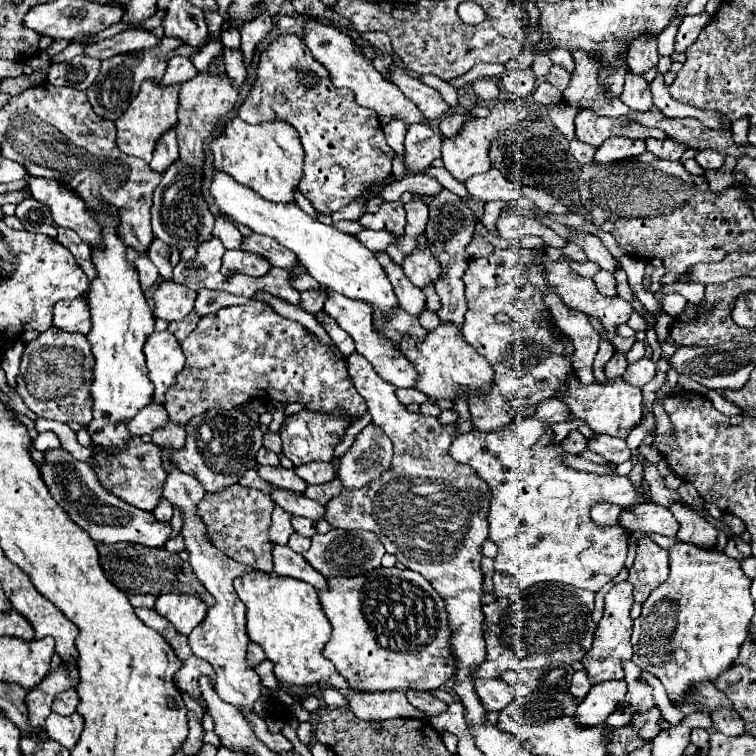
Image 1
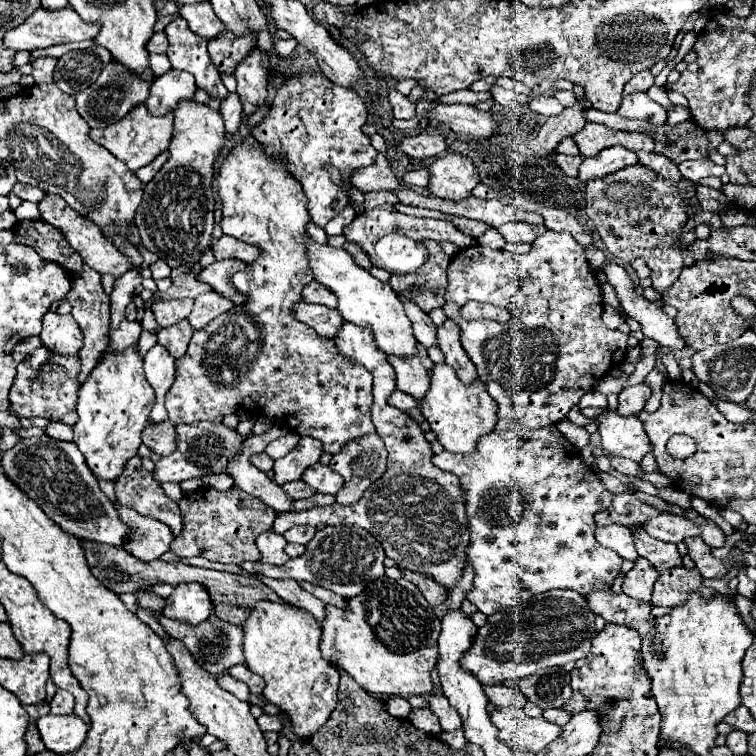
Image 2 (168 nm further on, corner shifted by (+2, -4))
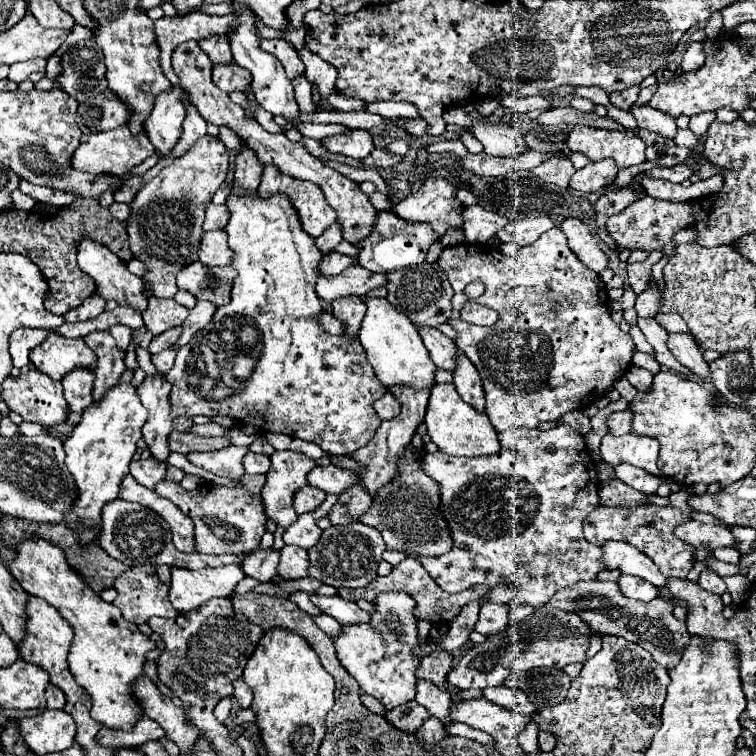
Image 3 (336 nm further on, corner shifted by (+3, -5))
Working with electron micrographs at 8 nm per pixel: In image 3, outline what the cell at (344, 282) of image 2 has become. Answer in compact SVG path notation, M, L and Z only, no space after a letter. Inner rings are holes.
M362 297L362 301L368 307L368 311L360 329L360 343L380 383L388 389L392 385L410 385L416 389L422 389L424 385L432 387L436 383L434 381L436 365L434 361L430 361L430 355L426 353L426 347L420 339L420 333L416 331L414 325L410 325L410 319L398 309L394 309L394 305L390 305L388 299Z

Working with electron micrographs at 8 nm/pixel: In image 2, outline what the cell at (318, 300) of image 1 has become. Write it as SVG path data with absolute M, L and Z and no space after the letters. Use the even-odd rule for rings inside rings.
M311 280L307 284L307 288L303 290L303 300L309 304L321 304L327 308L335 308L337 300L335 294L329 288L323 288L323 284L319 284L317 280Z

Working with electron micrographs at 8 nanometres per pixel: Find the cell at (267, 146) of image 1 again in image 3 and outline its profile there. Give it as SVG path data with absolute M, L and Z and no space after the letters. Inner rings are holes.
M238 189L238 193L228 195L226 207L230 221L224 229L236 253L232 267L238 271L232 285L232 301L218 307L214 319L186 347L178 349L174 367L166 373L166 379L172 383L170 415L228 415L240 419L244 425L254 425L260 433L272 431L312 441L328 455L350 455L358 451L374 437L382 419L372 405L388 391L380 385L358 341L326 335L314 321L322 311L322 301L314 285L318 281L318 263L324 255L316 247L314 237L302 229L290 197L284 193L262 199L258 193L250 195L246 189Z

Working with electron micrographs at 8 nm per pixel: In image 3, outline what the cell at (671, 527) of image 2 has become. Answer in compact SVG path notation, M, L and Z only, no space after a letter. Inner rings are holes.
M686 521L674 529L674 535L696 549L718 549L718 547L730 547L734 545L732 533L722 523L698 523L698 521Z

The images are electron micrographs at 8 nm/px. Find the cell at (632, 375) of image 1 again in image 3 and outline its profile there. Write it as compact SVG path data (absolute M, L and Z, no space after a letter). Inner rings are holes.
M624 409L624 411L612 413L606 423L608 423L608 431L610 433L626 435L626 433L632 431L632 411L630 409Z

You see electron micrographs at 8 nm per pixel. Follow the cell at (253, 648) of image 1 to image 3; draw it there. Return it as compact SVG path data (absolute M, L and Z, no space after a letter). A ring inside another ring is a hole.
M242 677L234 681L234 699L238 701L238 705L240 705L242 709L248 709L248 707L250 707L250 703L252 703L252 699L254 699L252 689L244 683L244 679L242 679Z

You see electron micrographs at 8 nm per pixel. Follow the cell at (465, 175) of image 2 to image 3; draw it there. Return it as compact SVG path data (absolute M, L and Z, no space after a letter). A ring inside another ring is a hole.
M428 177L420 191L402 199L394 211L406 221L430 223L438 237L442 237L448 227L462 225L464 205L456 197L458 189L446 177Z

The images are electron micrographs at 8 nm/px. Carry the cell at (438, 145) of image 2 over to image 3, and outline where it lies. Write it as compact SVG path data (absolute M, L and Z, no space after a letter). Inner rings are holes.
M378 147L378 149L374 149L374 151L364 159L364 165L366 165L366 167L374 167L374 169L378 169L378 167L394 167L394 165L398 165L402 159L404 159L402 155L396 155L396 153L390 153L390 151Z

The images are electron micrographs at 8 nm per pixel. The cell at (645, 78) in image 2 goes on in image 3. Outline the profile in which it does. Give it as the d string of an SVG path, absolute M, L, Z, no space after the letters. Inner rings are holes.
M634 85L634 87L628 87L626 91L612 93L612 95L610 95L610 103L612 103L614 107L618 107L618 109L626 109L626 111L628 111L628 109L636 103L640 89L642 89L640 85Z

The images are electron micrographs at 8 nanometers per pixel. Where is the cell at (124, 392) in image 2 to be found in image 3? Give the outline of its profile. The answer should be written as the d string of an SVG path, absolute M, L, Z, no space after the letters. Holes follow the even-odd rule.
M116 383L100 401L94 401L84 409L80 423L74 425L72 435L64 441L66 467L74 475L80 491L78 501L74 503L74 513L66 517L66 527L76 529L84 543L94 541L96 537L92 525L102 523L102 505L118 497L120 481L128 473L138 439L142 439L142 425L146 417L148 411L138 399L138 389L132 383Z

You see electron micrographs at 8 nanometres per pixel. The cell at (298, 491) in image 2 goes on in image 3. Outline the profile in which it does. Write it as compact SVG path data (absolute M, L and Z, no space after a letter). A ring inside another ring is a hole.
M306 485L298 493L294 493L294 509L296 509L296 513L308 513L308 511L316 509L324 501L324 497L326 495L320 489Z

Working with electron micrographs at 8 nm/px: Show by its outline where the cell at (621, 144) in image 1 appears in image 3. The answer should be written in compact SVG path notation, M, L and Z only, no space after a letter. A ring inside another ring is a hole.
M602 159L602 161L594 161L588 163L586 167L578 169L572 179L570 179L570 187L582 193L594 193L598 189L602 189L604 185L610 185L616 175L618 175L618 165L614 163L614 159Z

